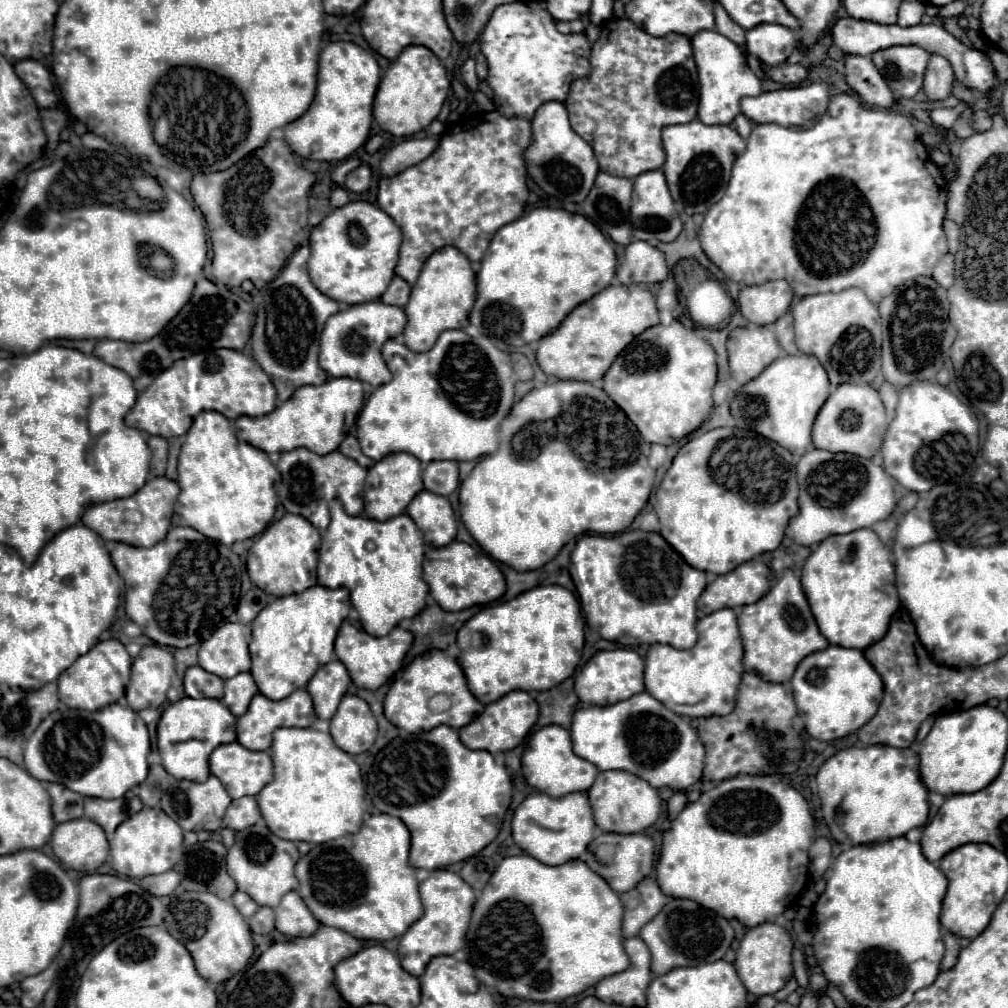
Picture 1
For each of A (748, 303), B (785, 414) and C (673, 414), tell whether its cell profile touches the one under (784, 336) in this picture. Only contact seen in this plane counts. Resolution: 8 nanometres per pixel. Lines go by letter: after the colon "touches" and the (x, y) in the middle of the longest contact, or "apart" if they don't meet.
A: touches (781, 316)
B: touches (791, 354)
C: apart

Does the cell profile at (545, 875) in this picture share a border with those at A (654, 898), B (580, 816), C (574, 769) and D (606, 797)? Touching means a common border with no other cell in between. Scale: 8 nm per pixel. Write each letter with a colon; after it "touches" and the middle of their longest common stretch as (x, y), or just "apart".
A: touches (623, 915)
B: touches (549, 864)
C: apart
D: apart

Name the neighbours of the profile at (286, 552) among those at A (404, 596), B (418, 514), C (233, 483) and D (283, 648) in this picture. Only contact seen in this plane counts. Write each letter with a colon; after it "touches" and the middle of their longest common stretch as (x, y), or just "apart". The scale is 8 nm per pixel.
A: touches (317, 557)
B: apart
C: touches (263, 530)
D: touches (295, 593)

